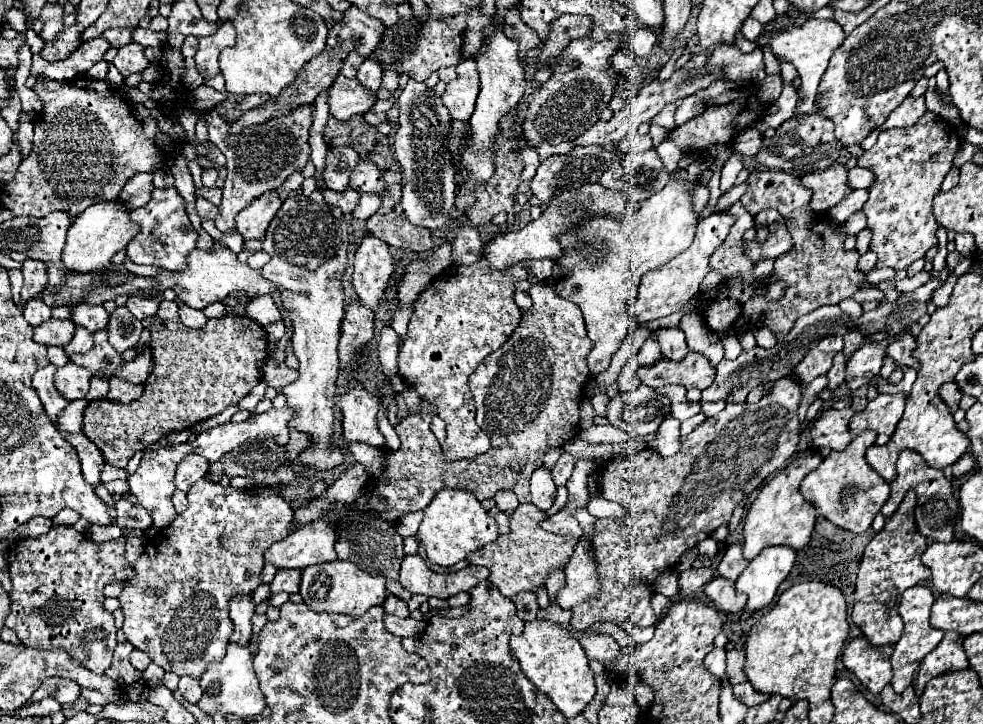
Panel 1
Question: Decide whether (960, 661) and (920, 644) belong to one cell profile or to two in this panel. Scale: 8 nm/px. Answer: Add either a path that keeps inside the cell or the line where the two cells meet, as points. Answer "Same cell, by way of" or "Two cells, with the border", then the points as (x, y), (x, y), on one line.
Two cells, with the border (912, 685), (920, 663), (930, 651), (936, 648), (936, 645), (944, 637), (945, 632)

